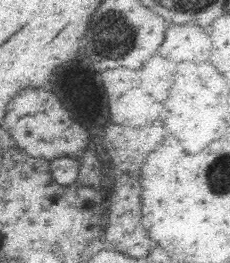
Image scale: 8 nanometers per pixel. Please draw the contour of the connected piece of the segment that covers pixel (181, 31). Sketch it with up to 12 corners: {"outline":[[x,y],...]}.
{"outline":[[194,23],[168,27],[156,55],[206,63],[210,39]]}

